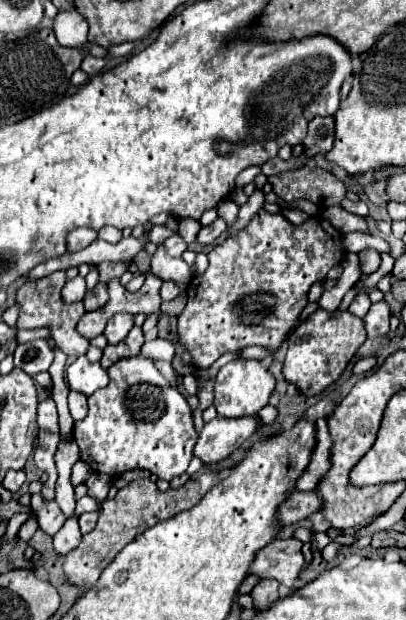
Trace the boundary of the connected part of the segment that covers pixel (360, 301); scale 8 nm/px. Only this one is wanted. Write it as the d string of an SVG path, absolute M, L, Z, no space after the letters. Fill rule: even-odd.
M359 293L359 295L353 299L353 303L349 305L349 311L351 311L353 315L357 315L357 317L365 317L365 313L369 311L369 307L371 307L369 295L367 295L367 293Z

